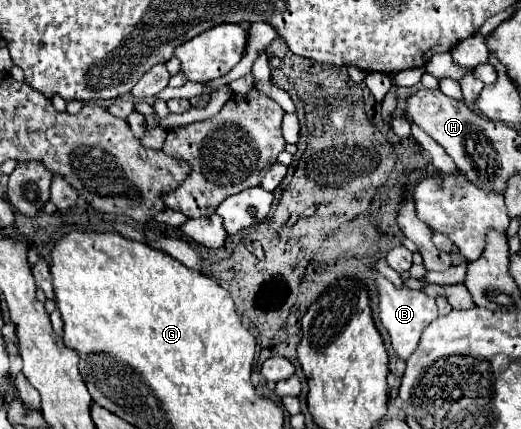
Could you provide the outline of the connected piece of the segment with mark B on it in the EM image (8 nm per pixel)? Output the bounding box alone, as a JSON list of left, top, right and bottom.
[373,269,437,359]

